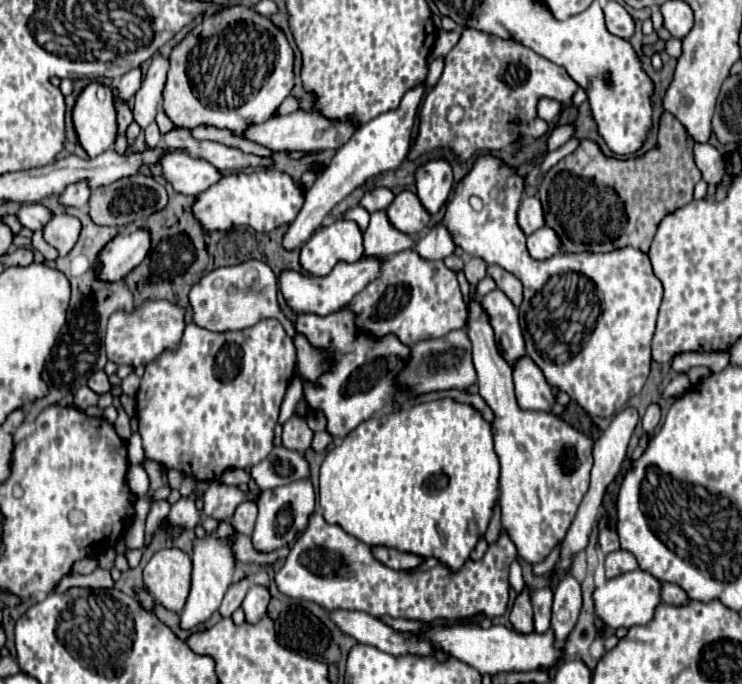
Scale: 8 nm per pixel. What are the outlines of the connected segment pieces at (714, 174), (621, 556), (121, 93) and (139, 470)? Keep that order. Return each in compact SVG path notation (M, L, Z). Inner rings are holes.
M697 143L693 147L693 157L695 157L695 163L697 163L704 181L721 182L723 173L725 173L723 155L713 145L709 145L709 143Z
M613 551L605 557L605 575L607 579L613 579L621 573L629 573L629 571L635 571L637 569L637 559L629 553L629 551Z
M139 67L125 73L119 81L115 81L113 87L117 89L117 101L121 105L127 105L133 99L133 95L137 93L137 89L141 87L141 71L139 71Z
M130 465L127 472L127 481L131 492L138 498L145 497L149 487L149 477L141 465Z

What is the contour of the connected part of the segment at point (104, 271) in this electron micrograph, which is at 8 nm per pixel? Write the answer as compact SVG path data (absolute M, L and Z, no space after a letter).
M137 229L131 235L117 235L97 257L93 267L97 271L97 279L105 279L105 283L121 281L145 259L149 245L149 233L145 229Z

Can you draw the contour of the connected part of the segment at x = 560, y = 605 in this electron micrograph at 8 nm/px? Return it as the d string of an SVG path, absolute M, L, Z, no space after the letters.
M567 575L553 589L551 629L555 631L555 639L559 643L563 643L573 631L579 611L581 611L581 587L571 575Z

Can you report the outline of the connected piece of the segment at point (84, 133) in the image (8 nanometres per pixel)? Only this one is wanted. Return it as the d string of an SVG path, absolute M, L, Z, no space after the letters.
M89 83L77 97L73 105L73 127L81 147L93 159L103 151L113 147L117 137L115 123L115 97L111 87L105 89L105 99L97 97L99 83Z

